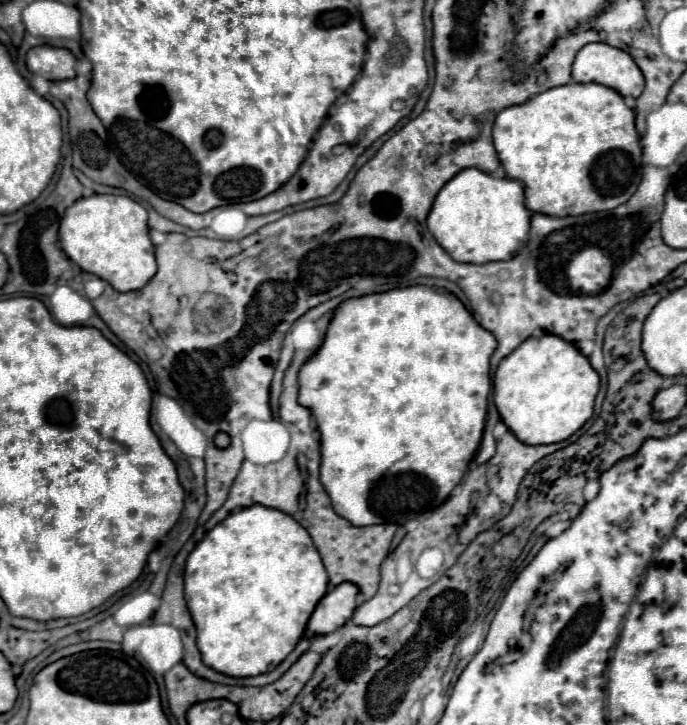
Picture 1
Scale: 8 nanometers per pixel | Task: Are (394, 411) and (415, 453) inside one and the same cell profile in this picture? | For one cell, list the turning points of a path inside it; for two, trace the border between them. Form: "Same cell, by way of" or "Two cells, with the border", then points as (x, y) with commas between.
Same cell, by way of (409, 432)

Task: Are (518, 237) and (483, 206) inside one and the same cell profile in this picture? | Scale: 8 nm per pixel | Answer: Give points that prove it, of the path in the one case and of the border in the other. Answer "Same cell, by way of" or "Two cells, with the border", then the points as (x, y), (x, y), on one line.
Same cell, by way of (517, 222)

